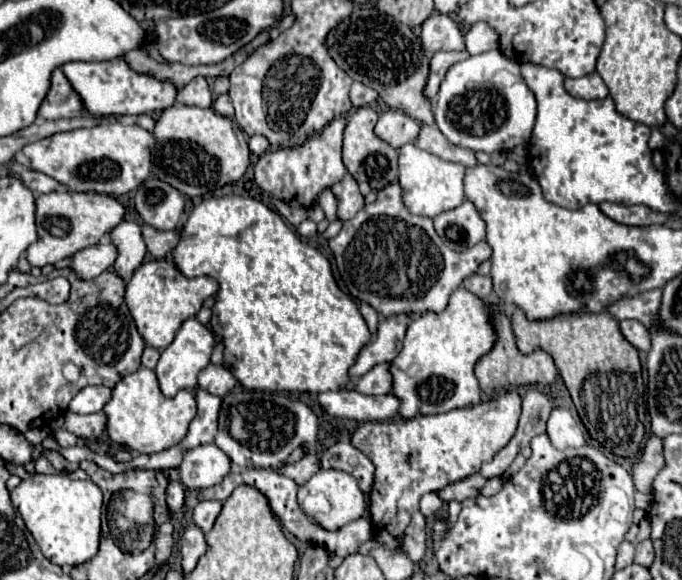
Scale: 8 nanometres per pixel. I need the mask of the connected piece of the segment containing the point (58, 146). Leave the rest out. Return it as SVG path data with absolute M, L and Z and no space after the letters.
M100 123L90 129L72 129L66 133L56 133L42 141L24 145L14 159L40 171L60 185L66 185L70 191L84 193L104 193L104 195L124 195L138 189L150 173L150 147L154 147L154 137L138 125L122 123Z

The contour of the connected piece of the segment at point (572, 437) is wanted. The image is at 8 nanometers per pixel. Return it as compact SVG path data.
M554 409L548 419L548 437L554 447L568 449L568 447L582 447L586 443L584 433L580 431L576 419L570 415L568 409Z

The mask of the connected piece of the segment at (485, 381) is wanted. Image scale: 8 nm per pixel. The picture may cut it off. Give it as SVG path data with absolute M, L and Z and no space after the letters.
M490 301L488 309L490 309L490 323L496 331L496 343L494 343L494 349L490 349L490 353L482 355L474 367L474 375L480 383L480 389L486 395L494 395L496 391L508 389L510 385L512 387L518 387L518 385L542 385L542 387L546 387L546 385L552 385L556 381L556 375L558 375L554 359L542 349L536 349L530 355L522 355L514 343L510 317L506 315L504 305L500 301Z

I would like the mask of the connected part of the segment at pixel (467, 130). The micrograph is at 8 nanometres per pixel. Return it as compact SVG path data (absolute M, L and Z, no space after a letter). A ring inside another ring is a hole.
M496 49L472 55L466 61L460 61L450 67L440 85L434 115L438 129L450 143L458 147L484 153L510 151L516 145L530 141L536 119L536 99L520 75L518 63L504 57ZM502 71L514 75L516 81L506 83L506 87L496 87L494 77Z

